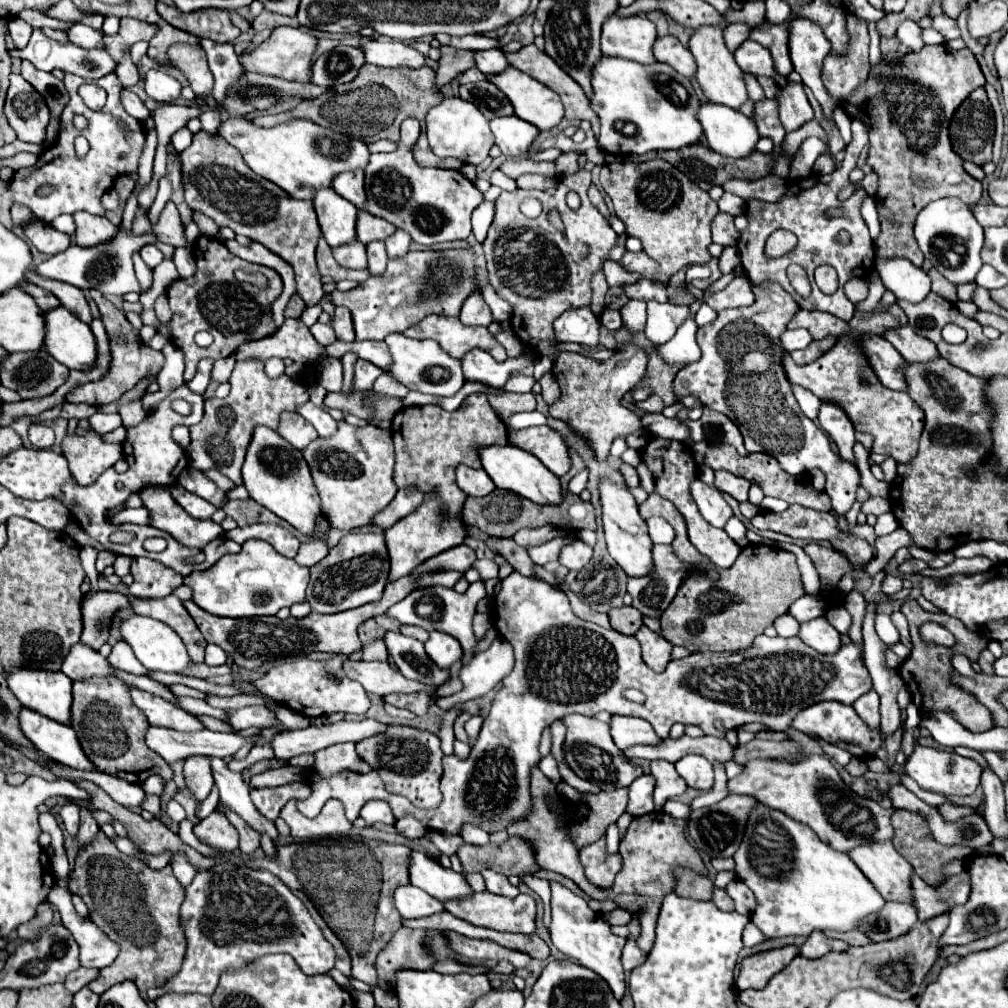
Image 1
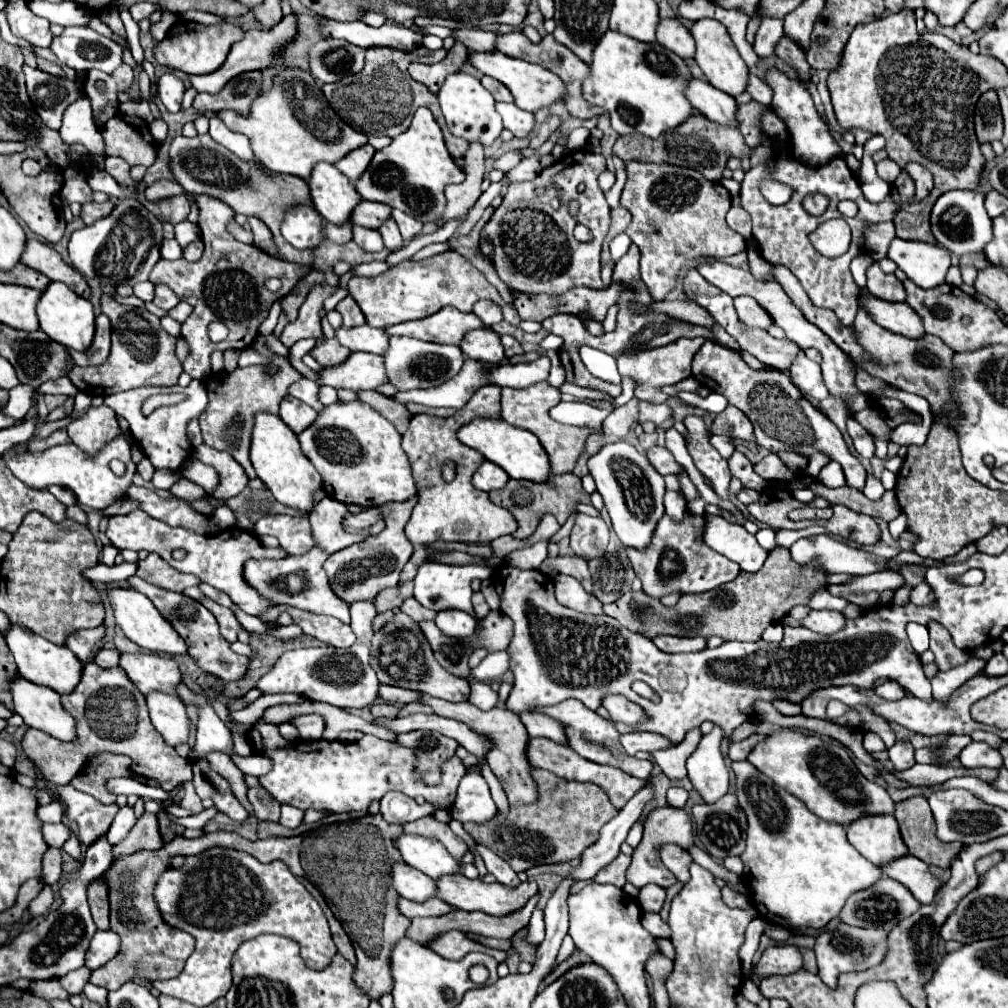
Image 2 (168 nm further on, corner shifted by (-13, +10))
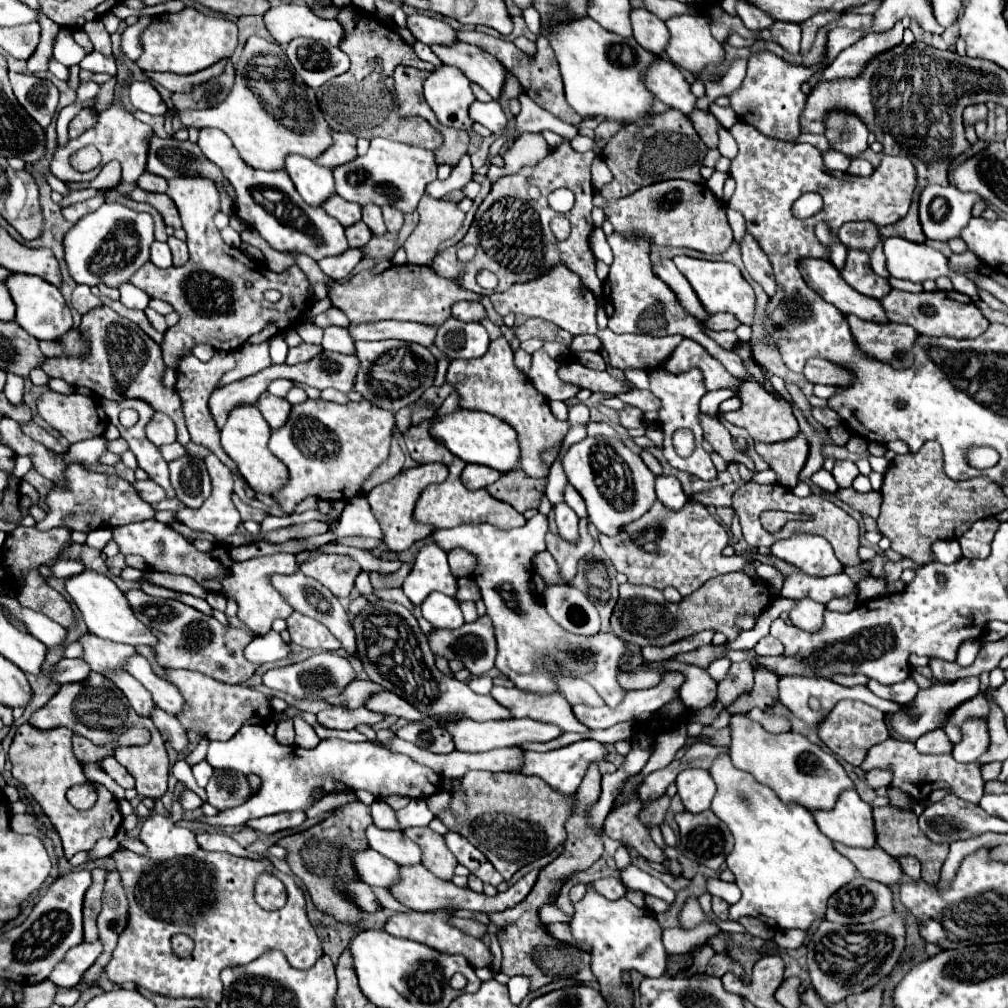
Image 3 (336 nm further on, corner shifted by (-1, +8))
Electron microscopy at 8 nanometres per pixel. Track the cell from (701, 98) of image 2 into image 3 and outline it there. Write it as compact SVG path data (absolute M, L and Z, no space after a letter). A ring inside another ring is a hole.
M657 57L645 71L643 81L653 95L671 109L679 109L685 115L691 115L697 109L697 97L691 93L691 85L671 61Z

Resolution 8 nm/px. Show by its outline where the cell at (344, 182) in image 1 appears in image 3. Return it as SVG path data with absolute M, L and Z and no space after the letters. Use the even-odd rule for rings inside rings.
M331 131L331 135L333 135L333 145L317 159L317 163L335 169L357 157L357 149L355 149L357 137L351 133L337 133L337 131Z

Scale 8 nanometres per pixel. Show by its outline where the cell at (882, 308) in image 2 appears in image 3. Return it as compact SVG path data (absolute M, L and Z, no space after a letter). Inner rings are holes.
M803 259L799 263L799 269L807 285L817 291L825 301L833 303L843 315L855 315L863 321L873 323L889 323L881 301L861 295L853 287L849 287L831 261Z

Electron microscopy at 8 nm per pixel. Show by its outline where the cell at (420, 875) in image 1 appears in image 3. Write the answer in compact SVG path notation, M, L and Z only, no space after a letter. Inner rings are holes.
M375 825L367 827L367 841L369 845L379 851L381 855L393 859L397 865L419 865L421 863L421 847L407 839L401 831L385 831Z

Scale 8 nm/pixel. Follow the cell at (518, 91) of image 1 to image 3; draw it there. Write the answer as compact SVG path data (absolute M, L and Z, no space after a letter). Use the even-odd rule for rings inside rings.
M461 41L451 47L431 45L431 49L445 65L453 65L461 69L469 81L481 85L495 101L499 101L509 71L493 55L489 55L487 51L475 45Z

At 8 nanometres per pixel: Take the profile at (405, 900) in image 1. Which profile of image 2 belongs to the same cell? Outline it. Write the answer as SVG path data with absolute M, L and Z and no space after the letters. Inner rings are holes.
M407 863L393 865L391 885L401 897L417 901L417 903L423 903L435 895L435 881Z

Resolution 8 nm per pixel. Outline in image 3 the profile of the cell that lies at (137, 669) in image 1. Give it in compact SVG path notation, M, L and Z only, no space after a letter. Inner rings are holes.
M61 659L59 665L53 669L53 679L61 685L73 683L73 681L83 681L91 673L89 663L85 659Z

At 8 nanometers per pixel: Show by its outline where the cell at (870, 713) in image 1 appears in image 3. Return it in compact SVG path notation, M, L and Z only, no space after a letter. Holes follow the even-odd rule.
M909 677L903 683L895 683L893 685L883 685L879 681L869 681L867 687L871 687L871 691L881 697L881 699L889 699L895 703L909 703L909 699L913 699L919 691L917 683L913 683L913 679Z

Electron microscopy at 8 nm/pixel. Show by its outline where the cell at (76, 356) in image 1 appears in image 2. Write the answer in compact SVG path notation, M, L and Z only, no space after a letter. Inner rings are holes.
M59 281L49 283L49 287L41 293L41 299L37 303L37 317L39 317L41 331L45 331L53 341L65 347L83 351L93 341L93 333L95 333L93 305L85 297L79 297L77 293L73 293L65 283L59 283Z

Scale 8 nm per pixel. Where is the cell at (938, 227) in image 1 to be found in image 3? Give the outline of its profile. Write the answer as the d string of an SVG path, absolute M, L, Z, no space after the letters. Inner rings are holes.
M953 185L925 187L919 199L919 217L927 239L947 243L949 239L959 237L973 217L971 209L977 201L985 199L977 193L963 193Z

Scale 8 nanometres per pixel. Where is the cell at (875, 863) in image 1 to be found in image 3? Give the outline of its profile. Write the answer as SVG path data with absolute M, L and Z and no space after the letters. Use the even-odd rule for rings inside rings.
M845 791L833 811L815 811L819 829L847 847L877 847L873 809L857 791Z

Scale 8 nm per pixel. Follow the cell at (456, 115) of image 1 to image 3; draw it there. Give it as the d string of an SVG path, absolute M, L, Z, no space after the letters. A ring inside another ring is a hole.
M441 65L435 69L425 79L425 99L443 127L465 131L473 127L475 121L469 115L469 107L475 95L469 87L469 79L457 71L457 67Z

